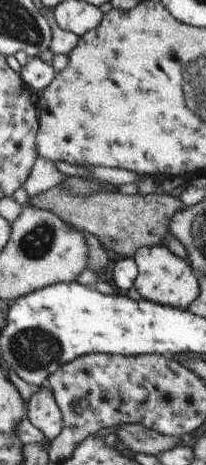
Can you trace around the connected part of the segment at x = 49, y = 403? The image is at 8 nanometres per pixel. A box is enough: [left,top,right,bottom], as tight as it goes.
[26,386,63,440]

